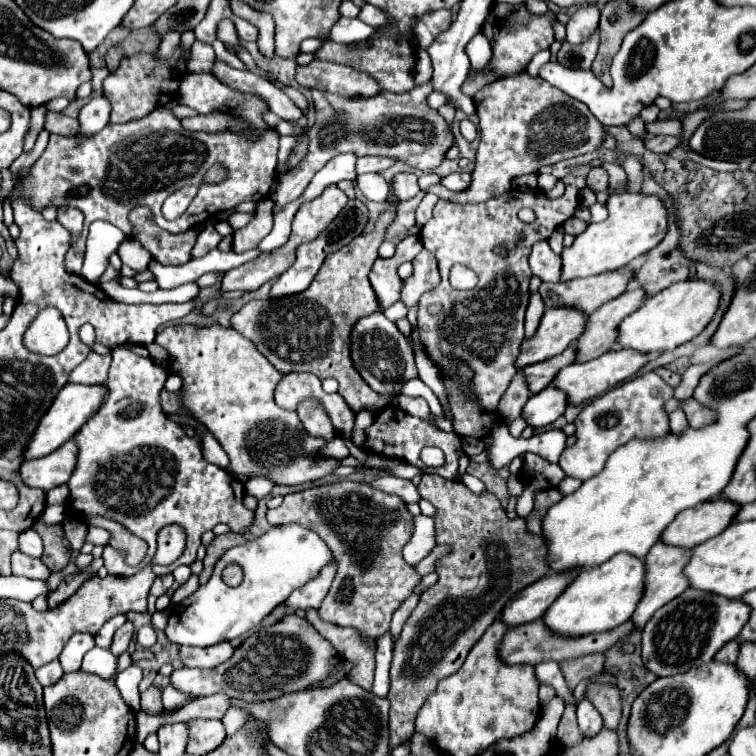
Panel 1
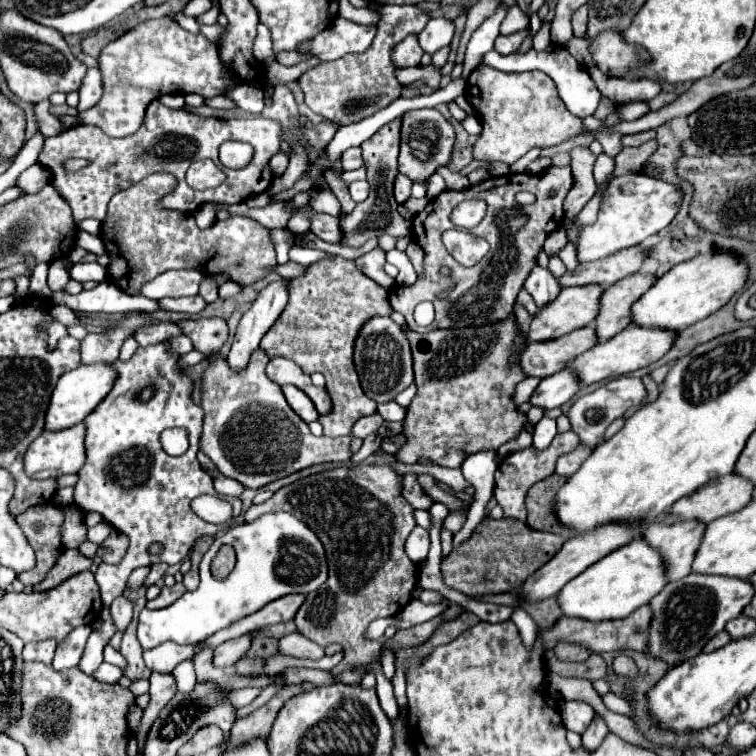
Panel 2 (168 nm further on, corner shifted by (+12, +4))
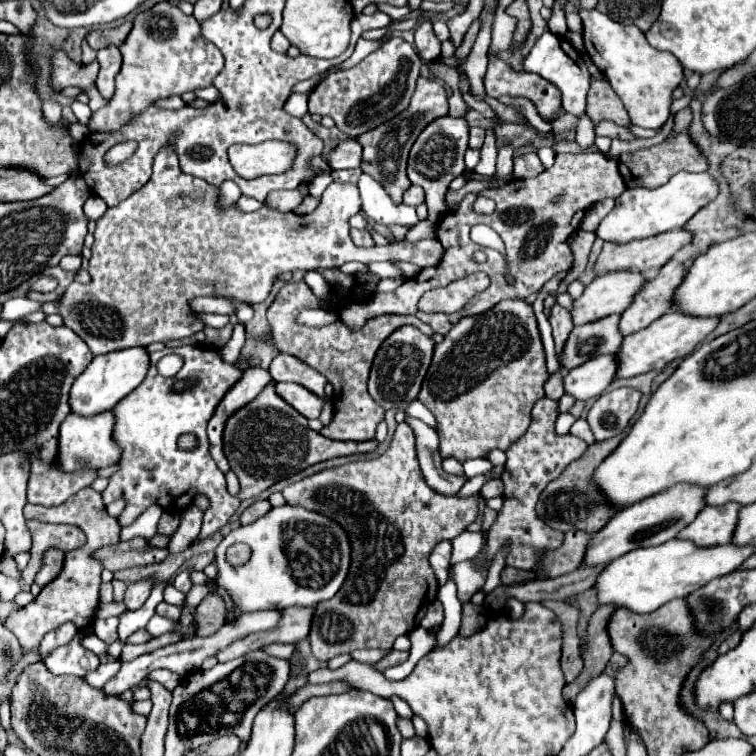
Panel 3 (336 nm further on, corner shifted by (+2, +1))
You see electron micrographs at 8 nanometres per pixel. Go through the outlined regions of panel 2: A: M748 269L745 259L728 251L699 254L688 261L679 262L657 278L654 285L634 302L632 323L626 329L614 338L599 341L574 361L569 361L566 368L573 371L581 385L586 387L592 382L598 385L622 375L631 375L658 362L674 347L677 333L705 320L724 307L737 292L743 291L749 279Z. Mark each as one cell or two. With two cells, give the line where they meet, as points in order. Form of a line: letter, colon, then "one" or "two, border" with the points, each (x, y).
A: two, border (632, 323), (654, 328), (671, 329), (676, 333)

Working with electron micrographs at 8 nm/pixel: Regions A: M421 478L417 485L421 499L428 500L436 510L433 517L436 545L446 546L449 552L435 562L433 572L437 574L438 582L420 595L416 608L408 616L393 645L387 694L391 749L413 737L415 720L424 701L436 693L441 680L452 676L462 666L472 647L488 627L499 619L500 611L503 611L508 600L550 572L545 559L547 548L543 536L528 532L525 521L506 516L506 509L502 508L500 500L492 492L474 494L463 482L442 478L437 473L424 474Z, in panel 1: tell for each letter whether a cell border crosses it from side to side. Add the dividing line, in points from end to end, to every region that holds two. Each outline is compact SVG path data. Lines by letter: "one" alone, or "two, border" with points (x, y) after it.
A: one

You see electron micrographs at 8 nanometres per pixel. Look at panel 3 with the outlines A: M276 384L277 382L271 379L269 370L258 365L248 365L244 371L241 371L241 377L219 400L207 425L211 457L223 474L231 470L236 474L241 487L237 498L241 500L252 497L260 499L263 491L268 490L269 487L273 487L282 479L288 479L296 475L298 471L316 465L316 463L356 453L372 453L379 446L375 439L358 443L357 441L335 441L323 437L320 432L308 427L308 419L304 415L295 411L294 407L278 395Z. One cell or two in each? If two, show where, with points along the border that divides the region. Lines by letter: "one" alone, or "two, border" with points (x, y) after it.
A: two, border (273, 381), (252, 400), (240, 406), (222, 427), (222, 452), (231, 469)

